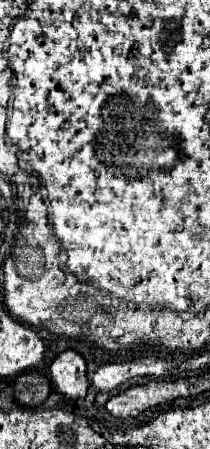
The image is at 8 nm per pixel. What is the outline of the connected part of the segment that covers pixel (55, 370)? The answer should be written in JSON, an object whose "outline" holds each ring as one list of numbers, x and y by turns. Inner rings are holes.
{"outline":[[75,350,61,352,53,360,49,372,51,372,51,380,55,382,61,394,65,394,71,400,85,398,89,382,85,376,85,360,79,352]]}

